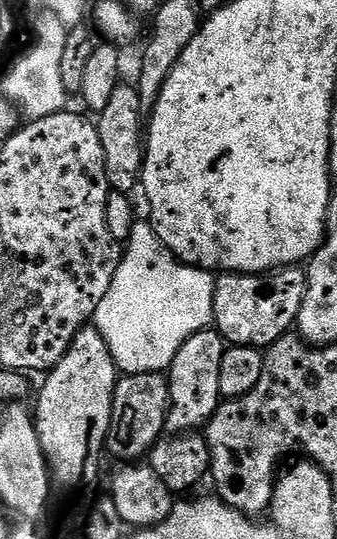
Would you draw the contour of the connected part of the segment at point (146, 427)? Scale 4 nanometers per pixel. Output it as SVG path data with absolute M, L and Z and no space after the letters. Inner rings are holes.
M160 372L153 374L135 374L122 376L114 391L114 401L111 406L110 431L107 434L106 452L119 459L121 463L132 463L144 458L154 447L156 441L162 438L166 430L167 413L171 404L171 394L168 389L168 378Z

